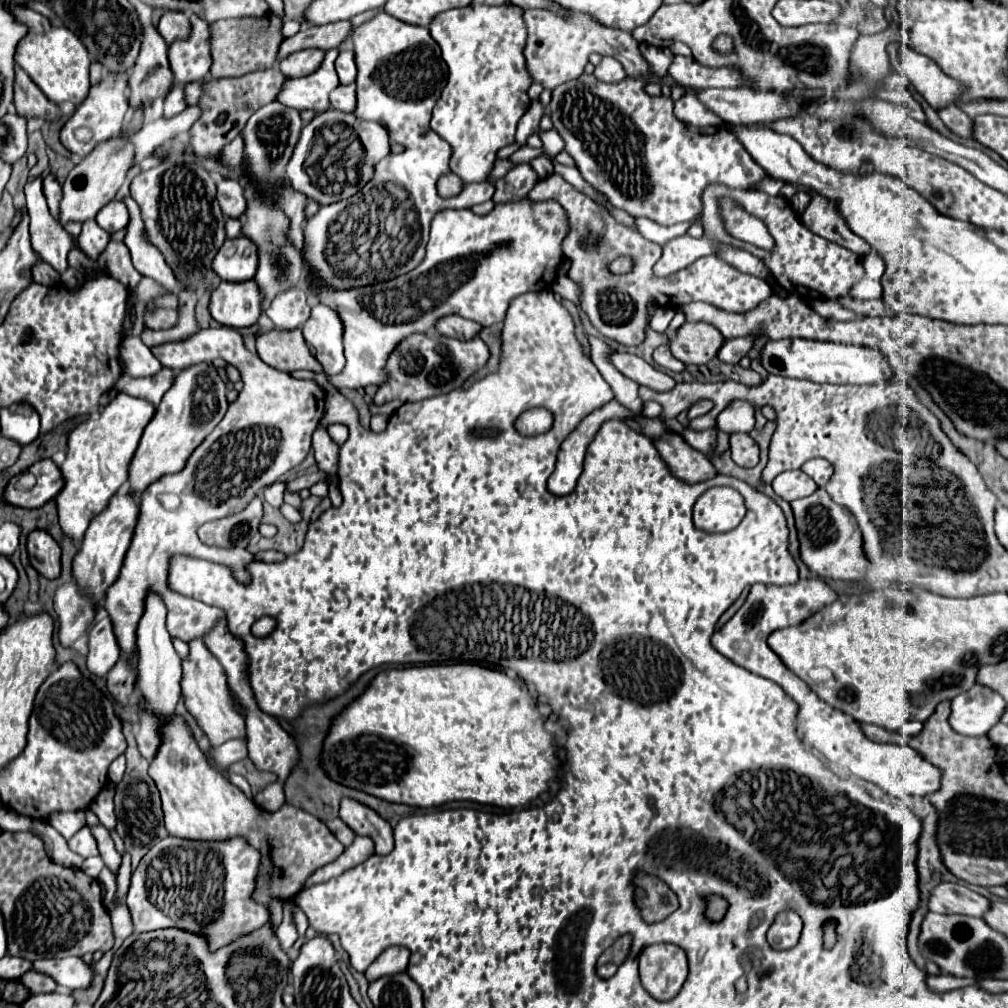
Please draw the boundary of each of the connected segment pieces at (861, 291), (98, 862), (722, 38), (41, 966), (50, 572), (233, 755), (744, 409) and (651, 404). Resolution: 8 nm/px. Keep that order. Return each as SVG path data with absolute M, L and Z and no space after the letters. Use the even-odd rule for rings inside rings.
M862 279L858 285L852 287L850 295L852 297L860 297L860 299L878 299L882 295L882 285L878 281Z
M90 857L90 859L86 859L86 861L84 861L82 871L86 871L90 877L94 877L94 879L96 879L96 877L100 875L102 867L104 867L104 863L102 863L102 859L100 859L100 857Z
M718 35L712 47L714 47L718 53L734 53L734 41L732 41L732 37L728 37L728 35Z
M80 957L40 959L38 963L34 963L34 969L50 975L58 985L70 991L88 989L94 979L94 965L84 963Z
M34 531L28 535L28 555L30 565L46 579L60 577L60 547L58 543L46 535L46 531Z
M230 739L220 747L212 749L212 761L216 767L224 769L248 755L246 751L246 739Z
M732 401L716 417L716 423L724 433L750 433L754 429L754 407L748 401Z
M646 401L640 415L646 419L662 419L662 405L656 401Z

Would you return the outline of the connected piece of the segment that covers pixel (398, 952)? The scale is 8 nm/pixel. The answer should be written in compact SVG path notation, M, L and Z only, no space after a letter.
M390 947L386 951L382 951L382 955L364 971L368 981L374 981L382 975L394 975L398 971L404 971L408 967L408 957L410 951L404 947Z

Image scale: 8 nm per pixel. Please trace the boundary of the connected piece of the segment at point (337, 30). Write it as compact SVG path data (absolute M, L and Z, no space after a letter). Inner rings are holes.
M338 21L326 27L302 27L294 37L288 37L282 41L280 51L278 51L278 59L302 51L302 49L338 49L342 47L342 43L350 37L352 33L352 23L350 21Z

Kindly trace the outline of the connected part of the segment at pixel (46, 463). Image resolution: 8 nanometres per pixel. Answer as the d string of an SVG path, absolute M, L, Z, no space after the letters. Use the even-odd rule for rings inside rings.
M42 459L34 463L28 471L36 477L36 485L30 491L22 491L16 489L14 483L10 483L6 489L8 503L14 503L18 507L42 507L46 501L50 501L62 491L64 479L52 459Z

